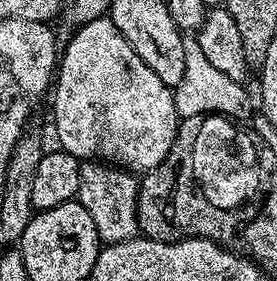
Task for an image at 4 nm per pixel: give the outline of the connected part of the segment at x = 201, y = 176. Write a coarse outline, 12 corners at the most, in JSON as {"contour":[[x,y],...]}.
{"contour":[[207,114],[190,143],[211,208],[241,208],[258,183],[258,147],[234,119]]}

